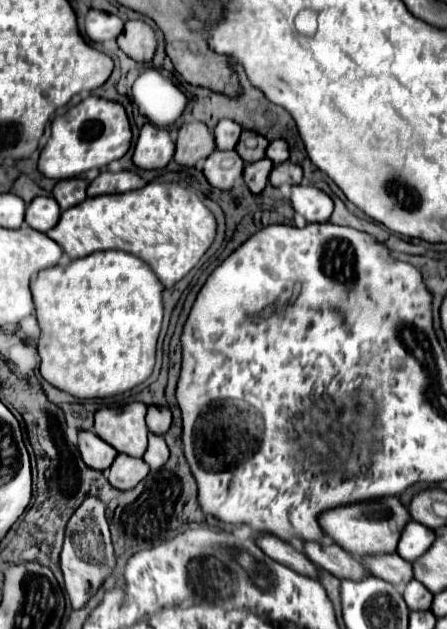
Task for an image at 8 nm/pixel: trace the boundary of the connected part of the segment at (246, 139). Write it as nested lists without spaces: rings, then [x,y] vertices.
[[[242,131],[242,137],[238,141],[236,153],[246,161],[246,163],[254,163],[266,157],[266,147],[268,147],[268,139],[254,133],[254,131]]]

